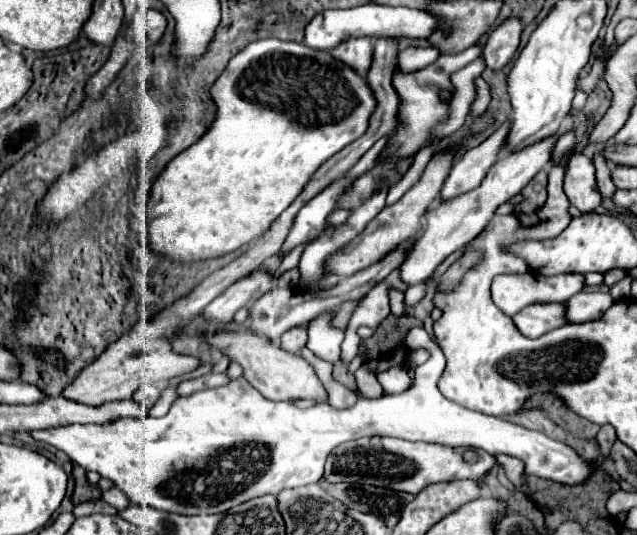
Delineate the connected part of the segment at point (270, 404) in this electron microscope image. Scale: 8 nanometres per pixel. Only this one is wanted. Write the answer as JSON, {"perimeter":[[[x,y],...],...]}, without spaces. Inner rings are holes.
{"perimeter":[[[421,327],[411,329],[407,333],[405,343],[409,349],[429,351],[427,363],[415,369],[417,377],[415,377],[413,387],[401,395],[383,395],[379,399],[359,399],[353,407],[341,409],[341,411],[329,407],[327,403],[317,403],[313,407],[299,409],[293,403],[271,401],[271,399],[265,399],[247,381],[243,381],[243,377],[239,377],[235,381],[229,381],[223,387],[197,391],[189,397],[177,399],[171,405],[169,413],[159,419],[153,419],[149,415],[145,419],[129,417],[129,419],[117,419],[113,423],[103,423],[103,425],[67,425],[61,429],[33,431],[29,435],[37,441],[43,441],[47,445],[53,445],[65,451],[71,457],[71,461],[79,463],[85,471],[97,471],[101,473],[101,477],[111,479],[115,487],[119,487],[129,497],[131,503],[153,507],[153,509],[167,511],[167,513],[181,513],[181,515],[225,513],[227,509],[241,505],[249,499],[255,499],[261,495],[277,495],[285,487],[301,487],[301,485],[317,483],[323,477],[323,465],[333,447],[345,441],[353,441],[359,437],[375,437],[375,435],[401,437],[407,441],[425,441],[425,443],[439,443],[439,445],[451,445],[451,447],[459,447],[459,445],[479,447],[491,455],[505,453],[505,455],[521,459],[525,463],[527,475],[537,475],[537,477],[551,479],[551,481],[565,483],[565,485],[577,485],[589,477],[589,463],[583,461],[569,445],[555,441],[539,431],[529,431],[519,425],[507,423],[499,417],[489,417],[477,411],[469,411],[453,401],[447,401],[437,389],[437,381],[445,369],[445,355],[425,329]],[[237,445],[249,445],[249,455],[247,455],[247,473],[243,475],[243,485],[235,495],[229,495],[223,501],[217,497],[217,505],[191,505],[191,503],[185,503],[183,495],[175,493],[175,489],[167,489],[177,481],[185,481],[187,475],[191,473],[203,475],[213,461],[217,461],[223,453],[227,453],[229,449]]]}

